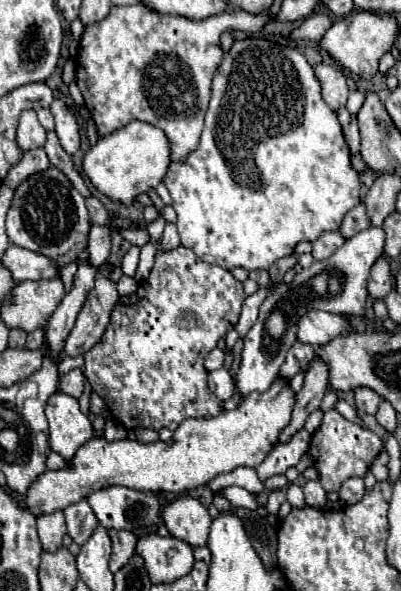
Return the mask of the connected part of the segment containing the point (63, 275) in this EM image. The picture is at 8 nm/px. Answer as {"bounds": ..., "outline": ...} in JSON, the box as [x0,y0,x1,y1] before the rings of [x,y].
{"bounds":[59,261,79,293],"outline":[[[73,261],[73,263],[69,263],[67,267],[63,267],[61,269],[61,273],[59,273],[59,279],[63,281],[63,285],[65,285],[65,293],[69,293],[71,289],[73,289],[73,279],[75,279],[75,273],[77,273],[77,269],[79,269],[79,261]]]}

